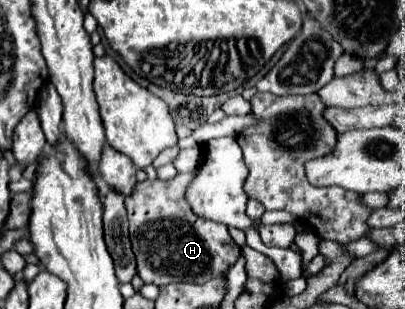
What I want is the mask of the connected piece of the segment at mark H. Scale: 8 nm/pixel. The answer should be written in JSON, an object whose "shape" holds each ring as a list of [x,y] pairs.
{"shape":[[[179,173],[169,181],[141,181],[133,193],[125,197],[137,275],[145,283],[159,287],[173,281],[205,283],[217,275],[225,275],[241,253],[225,225],[197,219],[197,215],[189,211],[189,203],[185,203],[189,179],[193,179],[193,173]]]}

